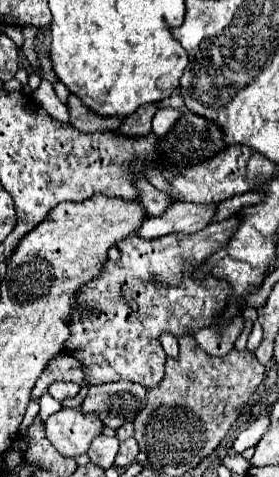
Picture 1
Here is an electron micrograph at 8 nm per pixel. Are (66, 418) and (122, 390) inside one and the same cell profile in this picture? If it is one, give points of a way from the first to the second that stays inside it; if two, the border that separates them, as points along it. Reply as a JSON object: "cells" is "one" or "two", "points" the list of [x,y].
{"cells":"two","points":[[80,408],[80,410],[84,414],[96,414],[96,416],[100,418],[100,420],[102,421],[104,427]]}

